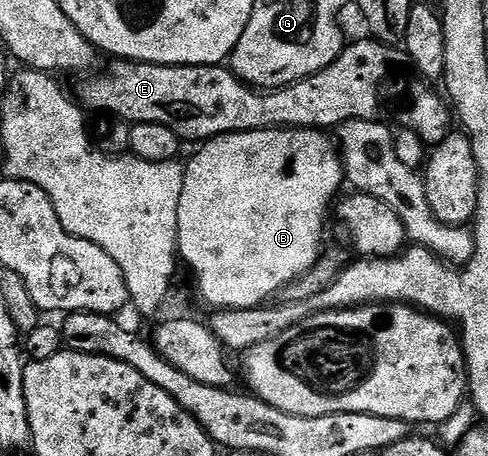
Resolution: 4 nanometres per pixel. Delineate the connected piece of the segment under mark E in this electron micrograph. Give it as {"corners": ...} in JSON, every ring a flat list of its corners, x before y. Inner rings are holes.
{"corners":[[367,40,345,44,330,67,293,85,267,91,245,85,224,65,145,65,120,59,108,77,89,76,80,89,79,100,89,110,112,113,129,123,162,123,184,143,203,143,224,133,263,129,332,131,348,121,387,119,396,121,392,123,401,129,417,133,425,146,442,144,450,132,449,102,413,72,399,48]]}

